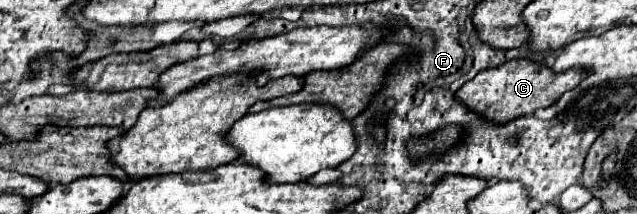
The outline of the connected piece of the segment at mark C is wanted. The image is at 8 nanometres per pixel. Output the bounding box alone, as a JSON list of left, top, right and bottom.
[457,59,585,123]

